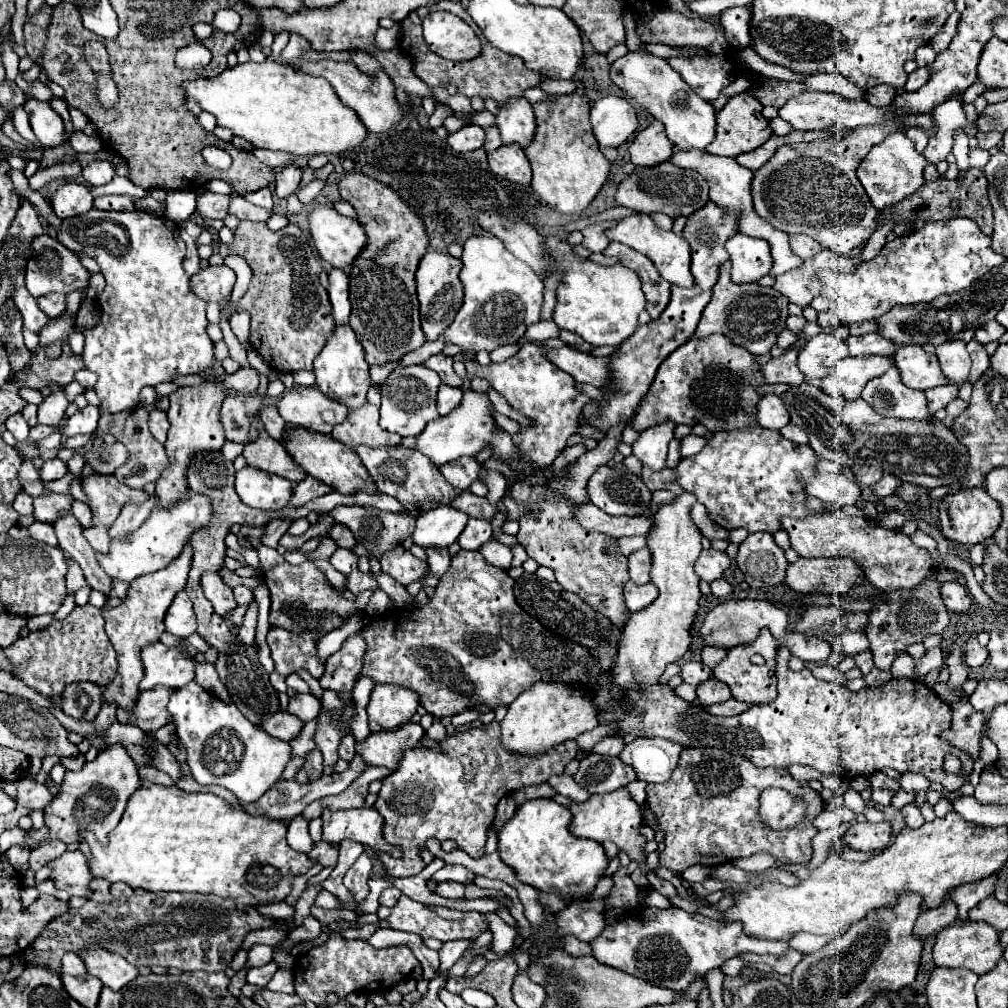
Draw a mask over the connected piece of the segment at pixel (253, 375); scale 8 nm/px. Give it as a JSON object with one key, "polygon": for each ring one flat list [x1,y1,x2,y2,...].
{"polygon":[[240,367,236,373,226,375,226,385,240,393,254,393,260,385,260,375,252,367]]}

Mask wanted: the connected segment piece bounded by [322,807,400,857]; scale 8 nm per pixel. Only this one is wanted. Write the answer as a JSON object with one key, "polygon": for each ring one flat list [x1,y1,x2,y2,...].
{"polygon":[[360,807,360,809,342,809,342,811,322,811,324,821,324,835,322,839,326,843,340,843,344,839,370,845,376,851,388,851,394,857,400,855,398,847,388,845,382,837,382,815,372,807]]}

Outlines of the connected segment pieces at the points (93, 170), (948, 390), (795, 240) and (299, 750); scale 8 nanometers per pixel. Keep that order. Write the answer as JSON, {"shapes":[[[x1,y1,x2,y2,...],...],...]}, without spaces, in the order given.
{"shapes":[[[92,161,84,167,82,177,90,185,104,185,110,183,114,177,114,165,110,161]],[[950,383,926,391,926,399,928,399,928,411,930,411,930,415,934,415,938,409,946,407,954,397,958,397,958,389,956,389,956,385,950,385]],[[790,235,790,247,794,249,796,255,804,259,810,259,822,251,822,245,818,245,818,241,814,241,808,235]],[[316,721,312,723,304,723,304,729,302,733,290,741,290,747,292,747,292,757,302,757,302,755,308,755,316,745,314,745,314,729,316,729]]]}

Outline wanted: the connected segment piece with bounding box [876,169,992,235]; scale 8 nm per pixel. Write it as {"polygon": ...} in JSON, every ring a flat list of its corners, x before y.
{"polygon":[[968,169,964,179,946,179,938,177,936,181,926,181,914,197,906,197,902,205,896,205,894,209,882,209,878,213,878,225,892,221,894,225,912,225,914,221,934,223,934,221,946,221,954,217,970,217,984,235,992,235,992,207,988,201,988,183,980,169]]}

